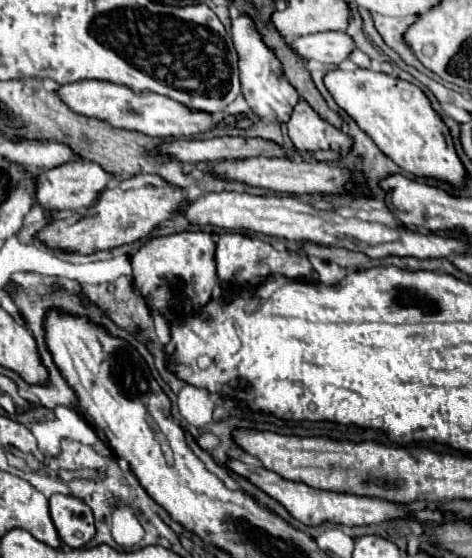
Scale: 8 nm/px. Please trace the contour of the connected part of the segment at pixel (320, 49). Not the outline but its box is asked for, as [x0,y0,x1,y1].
[290,31,354,65]

